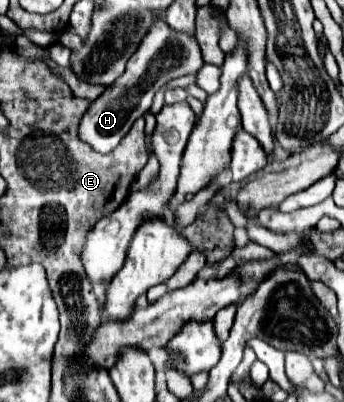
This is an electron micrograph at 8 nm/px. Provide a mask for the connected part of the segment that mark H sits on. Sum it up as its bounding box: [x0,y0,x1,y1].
[79,17,203,153]

